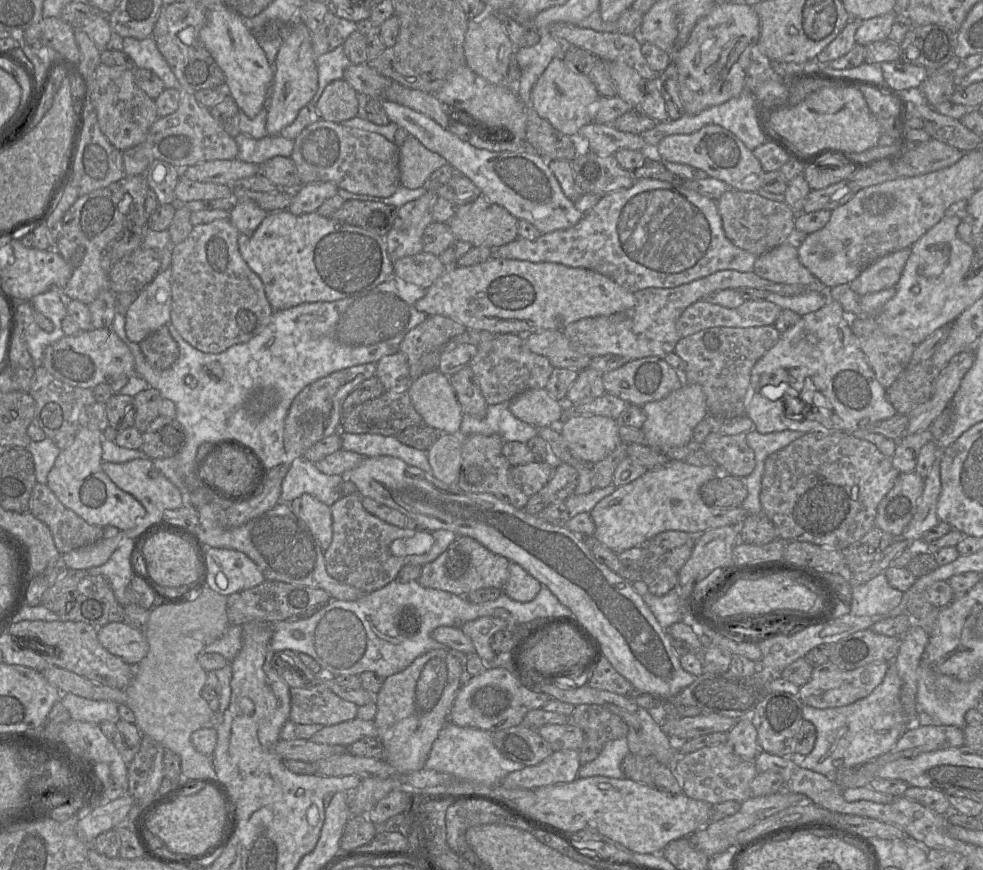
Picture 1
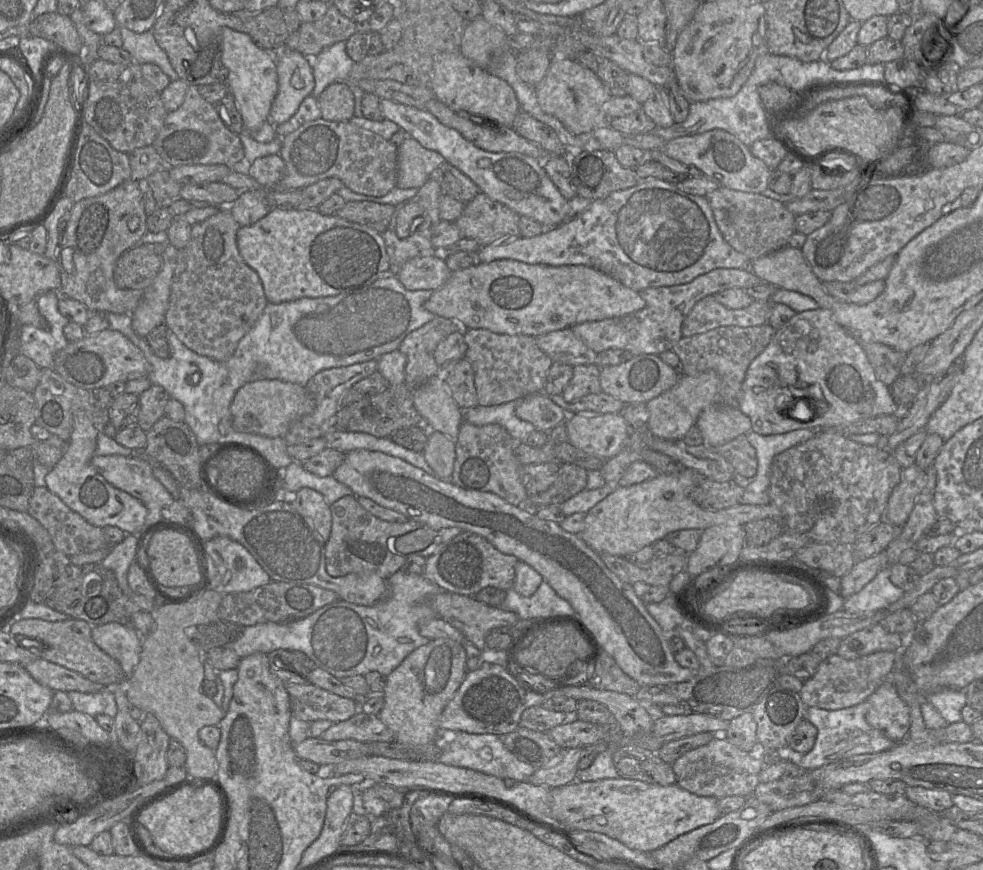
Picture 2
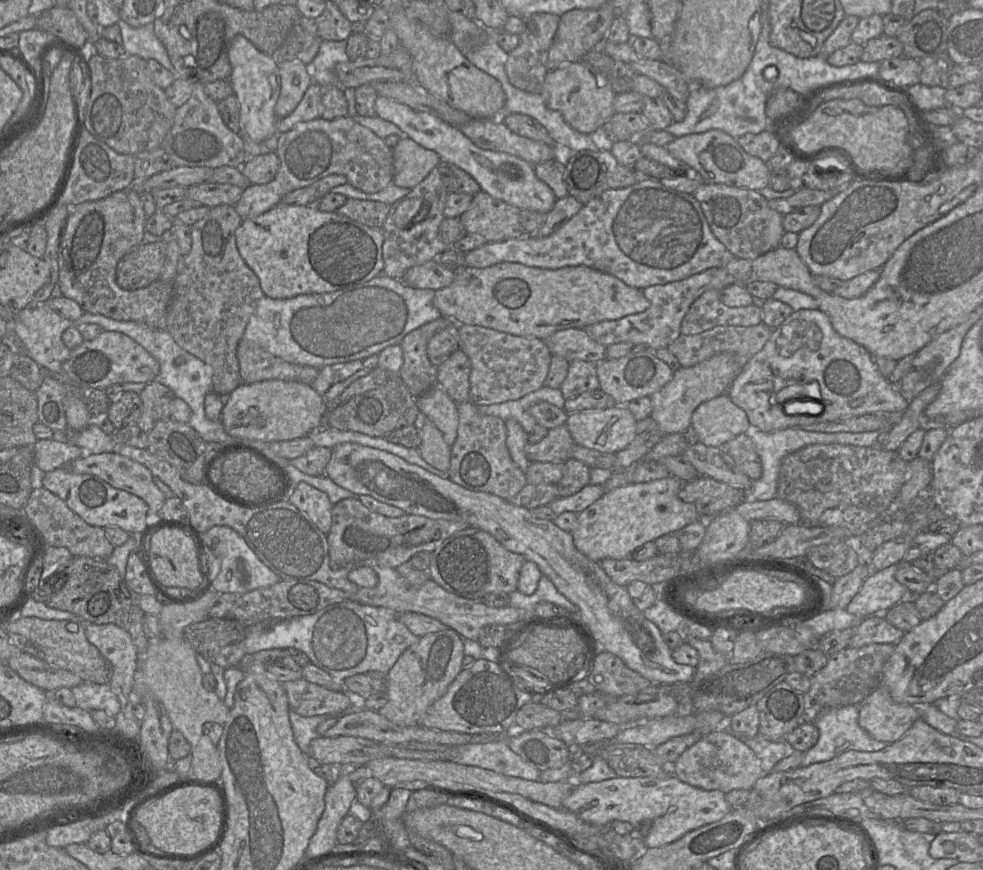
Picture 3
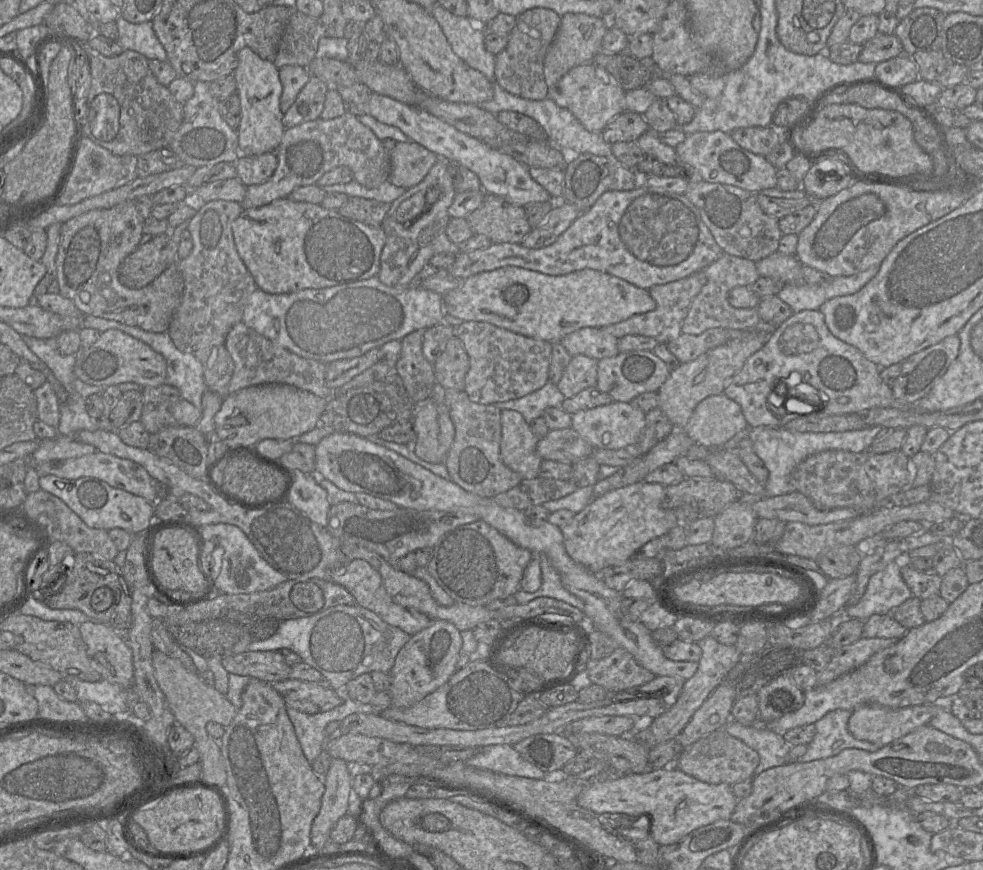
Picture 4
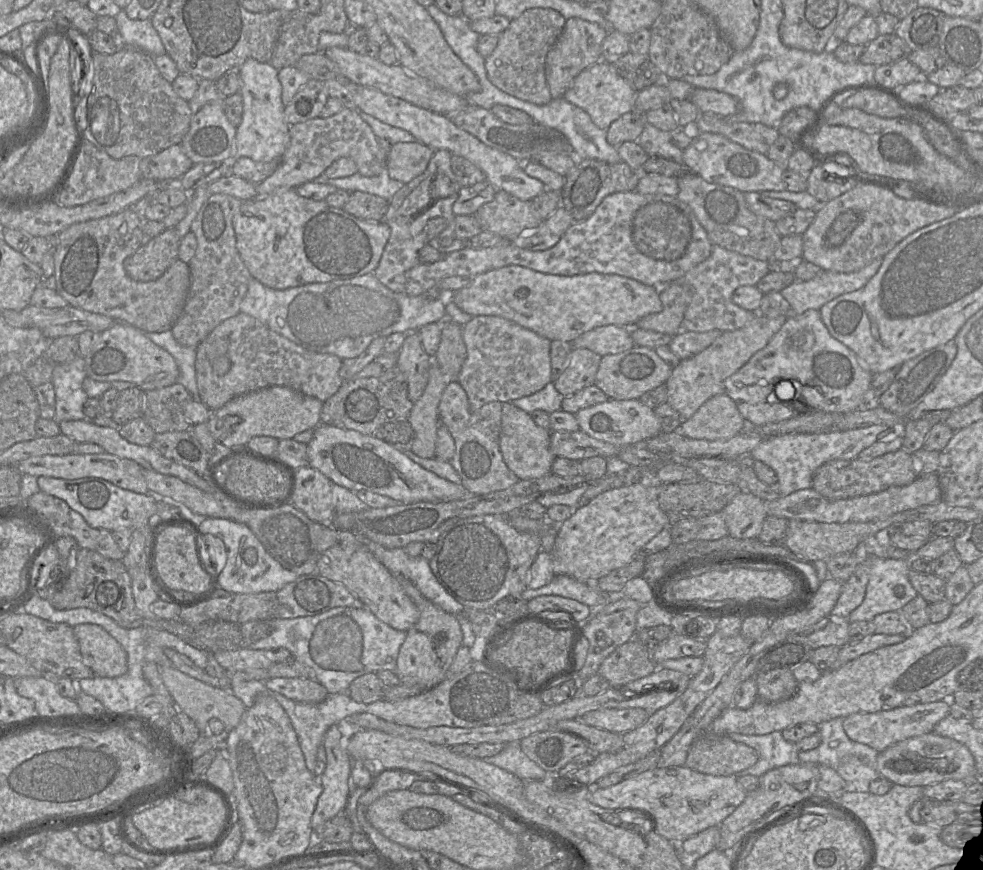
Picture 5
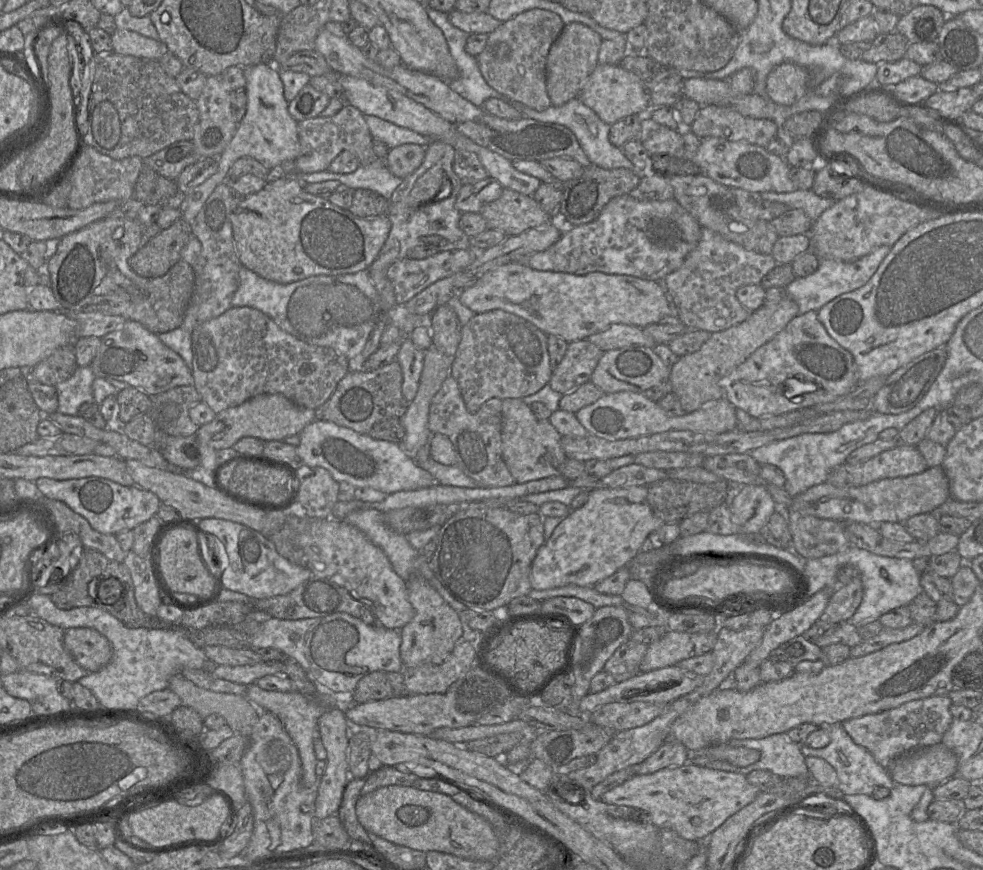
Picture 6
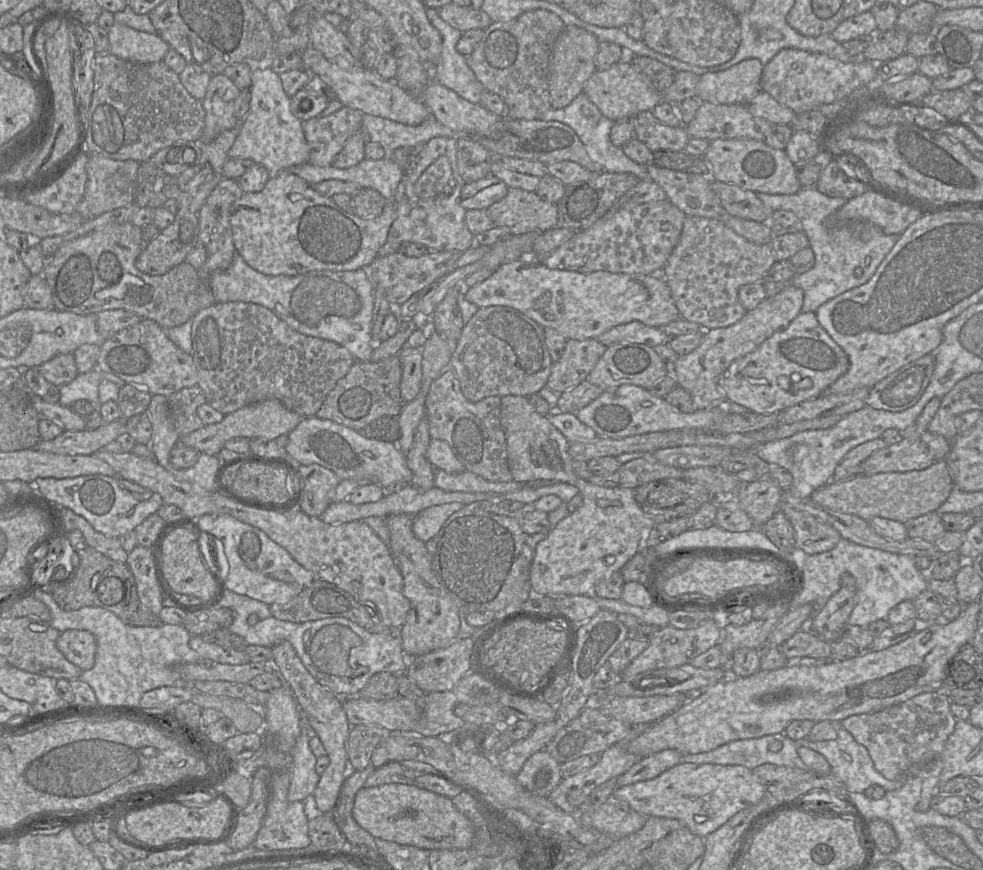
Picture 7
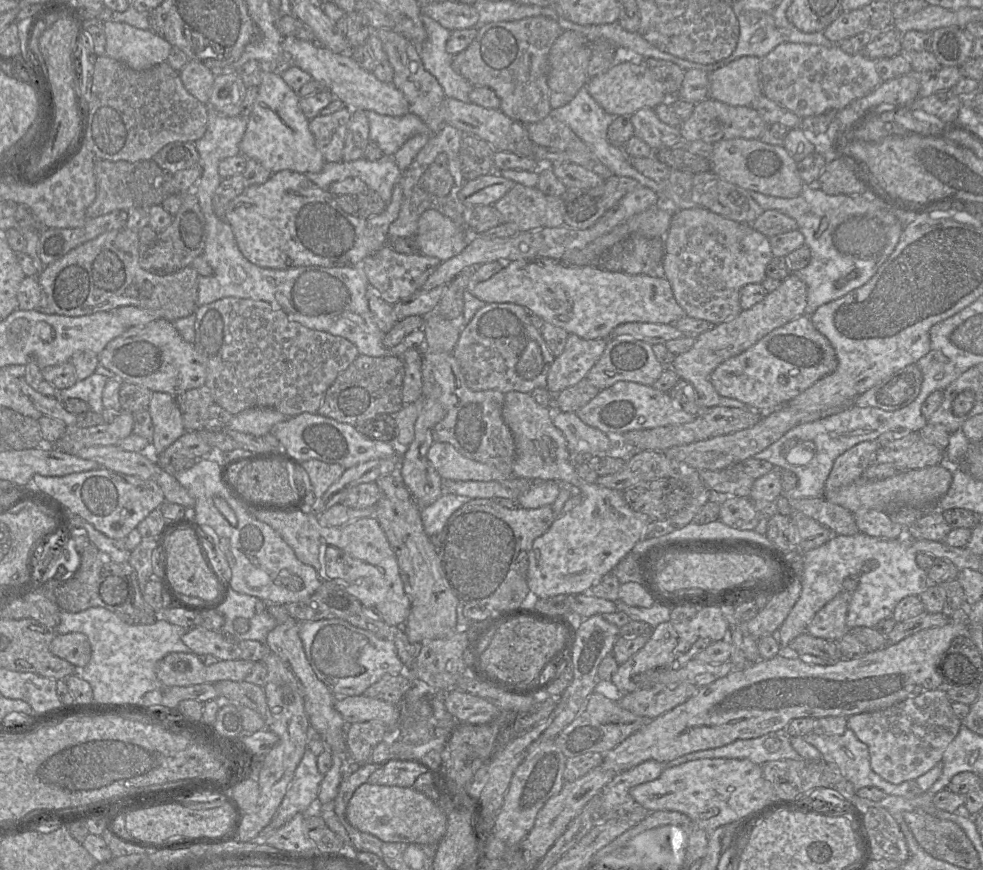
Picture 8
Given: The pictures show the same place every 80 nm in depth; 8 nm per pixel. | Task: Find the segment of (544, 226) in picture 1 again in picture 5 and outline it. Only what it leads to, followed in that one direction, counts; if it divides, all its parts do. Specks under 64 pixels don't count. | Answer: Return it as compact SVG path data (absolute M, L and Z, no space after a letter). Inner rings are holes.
M358 84L355 89L355 104L359 112L409 132L418 140L417 142L435 151L444 149L452 155L466 158L484 172L486 180L497 190L504 190L520 200L529 201L546 189L539 179L525 173L522 162L487 146L472 134L460 129L445 115L425 110L403 99Z

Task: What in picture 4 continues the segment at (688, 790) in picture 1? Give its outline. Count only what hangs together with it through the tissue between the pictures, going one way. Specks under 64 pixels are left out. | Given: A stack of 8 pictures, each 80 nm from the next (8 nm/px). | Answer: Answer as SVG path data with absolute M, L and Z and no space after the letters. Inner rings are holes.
M718 729L683 749L672 766L708 784L726 783L733 786L752 780L759 762L760 757L755 750L731 736L725 729Z

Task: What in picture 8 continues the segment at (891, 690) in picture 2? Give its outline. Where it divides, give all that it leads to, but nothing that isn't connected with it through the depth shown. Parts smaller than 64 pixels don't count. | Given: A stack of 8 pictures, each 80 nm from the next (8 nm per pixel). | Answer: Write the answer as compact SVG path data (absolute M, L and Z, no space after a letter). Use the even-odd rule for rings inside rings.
M946 688L924 691L888 708L847 717L847 728L868 746L872 770L892 784L915 781L941 762L963 721L952 710Z

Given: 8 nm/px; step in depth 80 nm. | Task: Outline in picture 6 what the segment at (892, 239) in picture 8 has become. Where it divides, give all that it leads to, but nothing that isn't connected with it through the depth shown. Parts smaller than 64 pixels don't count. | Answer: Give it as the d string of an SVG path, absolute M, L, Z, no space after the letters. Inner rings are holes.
M797 189L788 193L766 191L761 192L760 196L764 200L783 203L791 209L801 209L812 222L815 222L826 209L830 208L836 202L833 199L817 195L812 189ZM886 245L880 246L870 254L853 262L819 260L819 266L814 273L806 277L796 277L785 287L785 292L789 298L798 304L798 313L800 315L809 311L817 312L822 306L837 296L865 285L876 272L882 260L890 252L890 249L891 247Z

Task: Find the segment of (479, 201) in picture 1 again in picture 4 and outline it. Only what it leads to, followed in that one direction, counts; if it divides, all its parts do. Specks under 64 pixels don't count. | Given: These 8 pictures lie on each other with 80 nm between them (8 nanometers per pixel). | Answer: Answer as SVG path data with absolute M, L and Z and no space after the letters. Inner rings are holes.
M486 194L482 204L466 217L474 234L483 234L492 243L521 243L531 231L524 206L511 203L507 199Z

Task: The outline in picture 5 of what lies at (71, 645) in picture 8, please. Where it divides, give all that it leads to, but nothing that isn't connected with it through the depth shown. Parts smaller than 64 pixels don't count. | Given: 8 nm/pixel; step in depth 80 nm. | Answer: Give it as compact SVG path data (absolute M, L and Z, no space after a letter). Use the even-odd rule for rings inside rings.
M91 623L73 627L85 665L95 676L117 677L127 671L127 654L119 642L101 626Z

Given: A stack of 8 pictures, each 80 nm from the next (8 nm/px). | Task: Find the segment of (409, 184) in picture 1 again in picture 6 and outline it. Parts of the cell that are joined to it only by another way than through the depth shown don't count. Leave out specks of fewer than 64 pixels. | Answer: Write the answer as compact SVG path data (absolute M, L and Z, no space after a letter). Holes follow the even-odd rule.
M403 144L390 149L384 160L393 175L404 179L422 164L425 151L417 144Z

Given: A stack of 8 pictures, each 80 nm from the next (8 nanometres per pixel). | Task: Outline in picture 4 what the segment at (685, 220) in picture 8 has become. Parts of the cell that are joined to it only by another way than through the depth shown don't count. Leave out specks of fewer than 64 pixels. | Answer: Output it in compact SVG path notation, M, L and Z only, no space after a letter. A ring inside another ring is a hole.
M724 253L704 270L707 282L694 298L682 325L682 333L699 335L711 328L753 329L761 323L757 308L735 308L727 301L727 293L737 286L752 285L759 277L755 262Z

